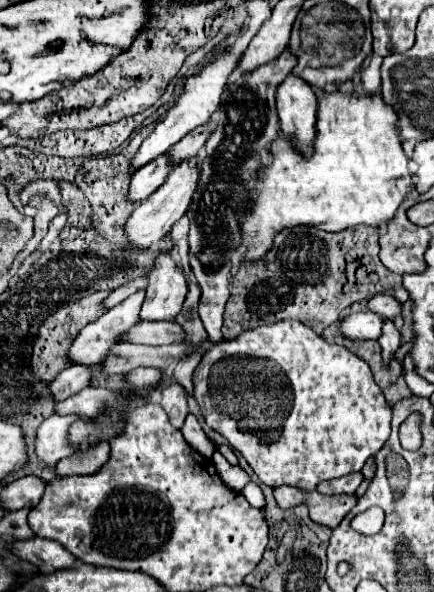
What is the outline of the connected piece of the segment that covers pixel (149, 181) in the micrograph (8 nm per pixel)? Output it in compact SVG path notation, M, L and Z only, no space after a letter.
M166 156L152 160L148 166L142 166L136 174L132 174L128 200L134 204L146 200L152 192L156 192L164 184L170 170L172 170L172 164L168 162Z

